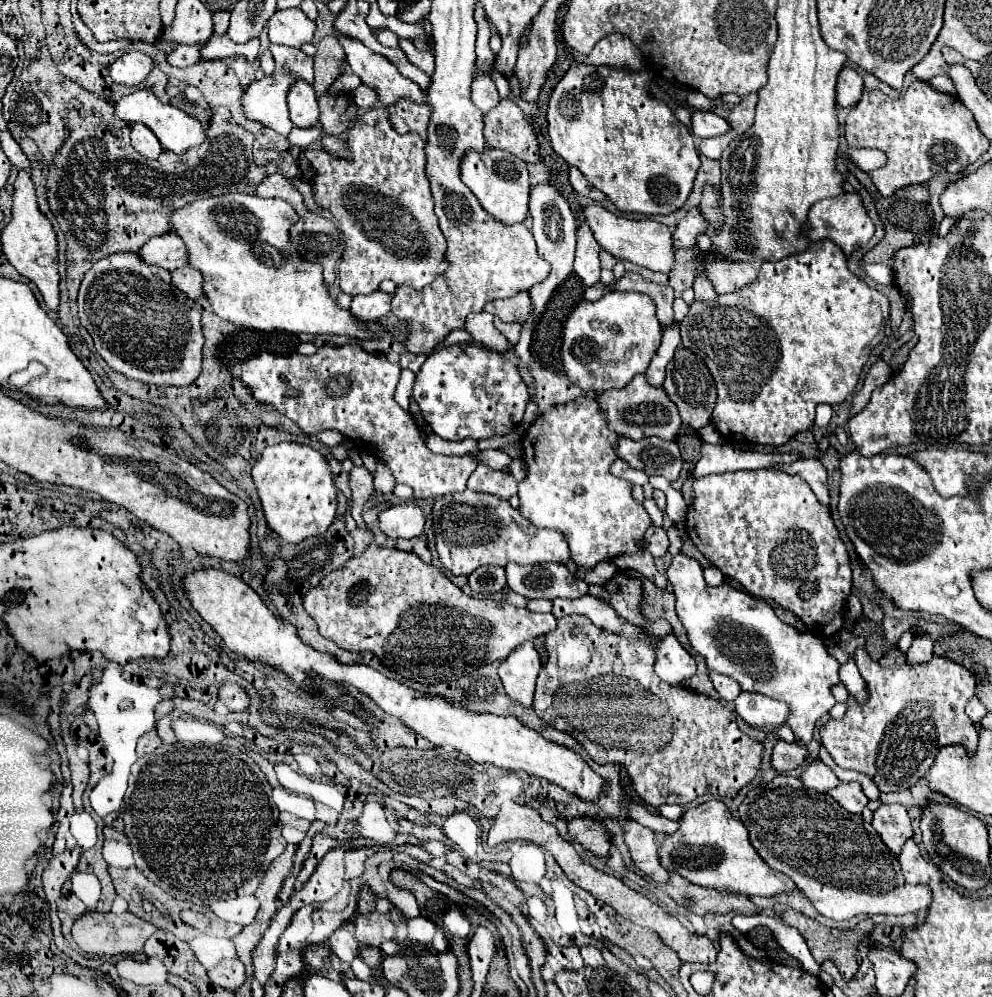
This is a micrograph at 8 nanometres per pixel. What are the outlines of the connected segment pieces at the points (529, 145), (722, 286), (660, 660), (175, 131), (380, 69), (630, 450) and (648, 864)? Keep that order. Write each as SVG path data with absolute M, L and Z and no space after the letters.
M510 79L511 96L500 101L500 105L495 110L490 110L484 115L484 136L488 147L494 149L504 149L516 157L520 157L526 163L538 163L540 161L540 153L538 153L538 141L532 129L532 123L526 121L524 111L516 105L515 99L520 97L520 83L518 79Z
M712 253L706 257L700 257L698 261L704 263L710 281L714 283L714 289L718 295L734 293L736 289L744 289L754 283L758 271L750 263L734 263L728 259L714 259Z
M668 635L656 647L654 671L662 681L670 685L680 685L684 679L696 673L696 663L692 655L678 643L678 639L674 635Z
M140 89L136 93L124 95L114 103L114 117L126 121L128 125L134 123L144 123L146 127L150 127L150 131L158 137L162 149L166 151L174 151L174 153L184 153L190 147L196 147L200 143L204 143L204 127L200 125L200 121L192 119L190 115L186 115L184 111L180 111L174 105L162 103L154 93L148 93L146 89Z
M340 37L340 43L344 45L350 69L362 79L364 85L378 93L382 105L390 107L400 99L410 99L418 105L424 103L424 91L414 81L400 75L390 61L384 61L380 55L360 45L360 41L348 41L346 37Z
M620 437L616 443L616 455L630 467L640 469L646 475L662 475L668 481L676 481L682 471L678 445L660 437L644 437L640 441Z
M634 819L624 823L624 843L630 849L632 861L638 869L642 869L656 883L668 883L668 871L662 869L660 861L656 861L656 833Z

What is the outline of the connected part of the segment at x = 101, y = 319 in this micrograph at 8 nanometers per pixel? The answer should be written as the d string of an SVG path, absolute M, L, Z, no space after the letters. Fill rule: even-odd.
M116 253L100 259L82 279L78 293L80 323L94 339L100 357L118 373L152 385L184 387L202 371L204 335L194 299L202 297L202 277L184 265L176 271L144 265L136 253Z

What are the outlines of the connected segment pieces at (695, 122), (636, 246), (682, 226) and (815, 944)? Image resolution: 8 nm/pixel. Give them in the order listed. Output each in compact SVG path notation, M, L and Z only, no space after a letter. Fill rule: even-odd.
M696 111L696 113L692 113L690 121L692 121L692 135L698 139L718 137L720 133L728 131L728 123L712 111L706 111L706 113Z
M590 205L584 209L584 217L590 223L590 229L594 231L596 241L600 243L602 249L612 253L618 259L632 261L640 267L658 271L658 273L670 273L674 267L674 245L672 245L672 233L666 225L644 219L644 221L634 221L634 219L624 219L616 217L614 213L602 209L600 205Z
M690 209L688 215L678 223L678 227L674 231L676 249L694 247L696 245L696 237L706 233L706 229L708 229L708 221L700 213L700 209Z
M786 909L780 917L784 919L786 925L796 927L804 935L804 939L812 951L812 957L818 963L834 961L838 971L842 973L844 981L850 981L854 977L856 969L860 967L858 943L864 941L862 931L856 935L852 935L852 933L844 935L840 929L820 925L818 921L812 921L794 909Z

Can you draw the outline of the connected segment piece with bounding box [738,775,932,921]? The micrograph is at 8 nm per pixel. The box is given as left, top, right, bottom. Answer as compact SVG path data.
M776 775L770 783L750 789L738 807L738 817L746 825L752 847L772 869L786 873L814 909L834 921L848 921L856 915L906 915L928 909L932 891L924 885L908 885L900 873L898 859L888 853L880 835L862 817L852 817L826 793L810 791L796 777Z

